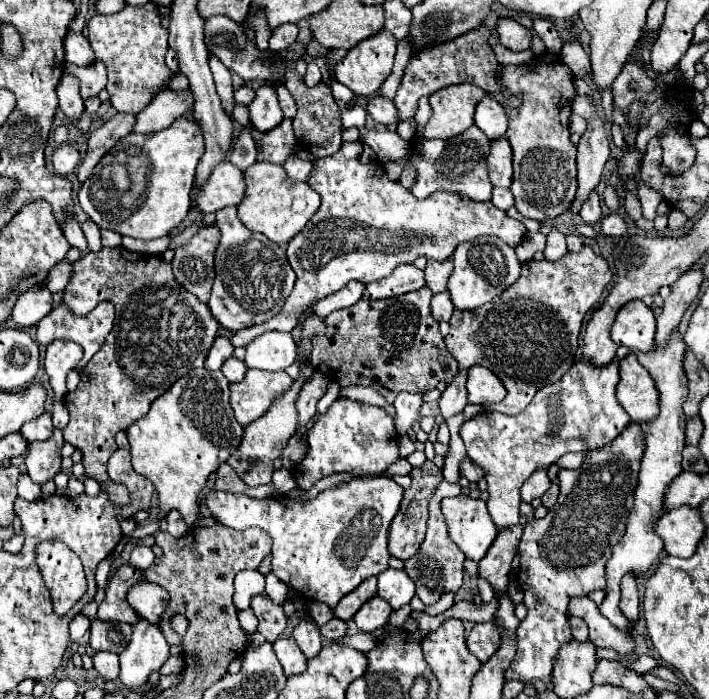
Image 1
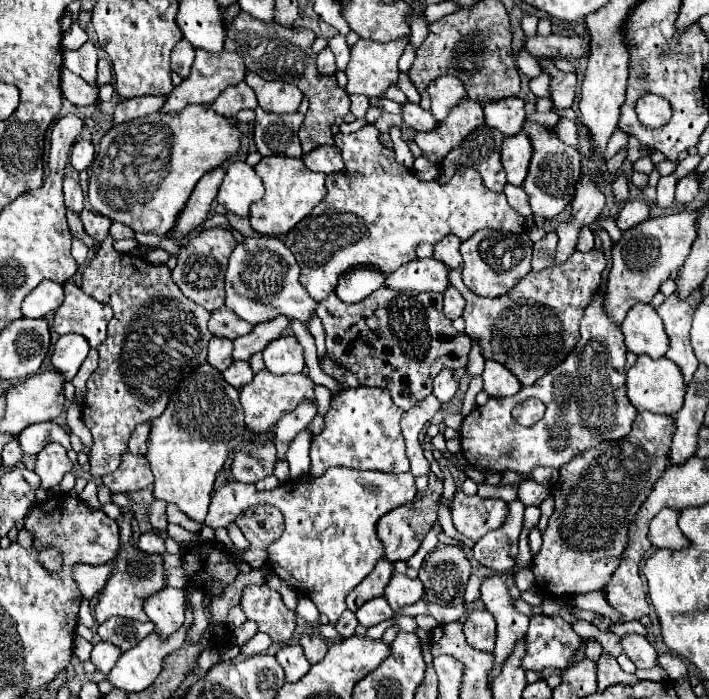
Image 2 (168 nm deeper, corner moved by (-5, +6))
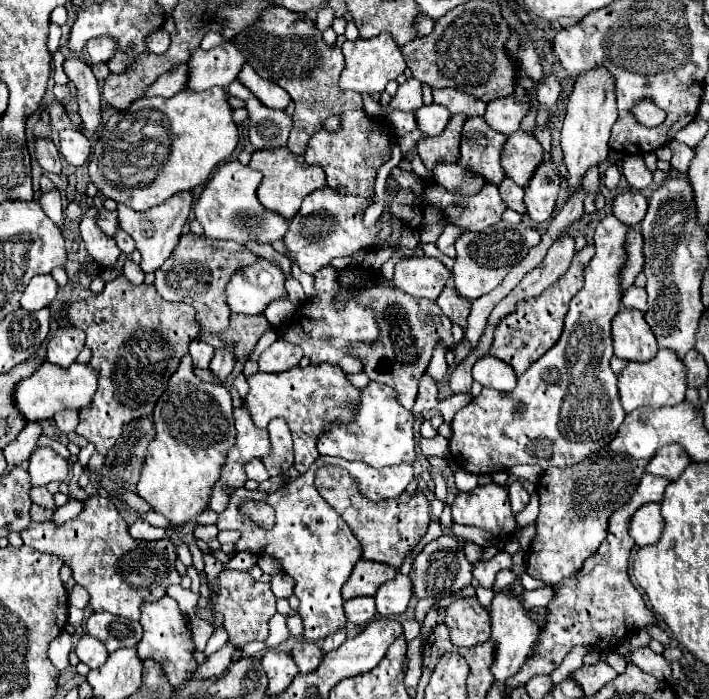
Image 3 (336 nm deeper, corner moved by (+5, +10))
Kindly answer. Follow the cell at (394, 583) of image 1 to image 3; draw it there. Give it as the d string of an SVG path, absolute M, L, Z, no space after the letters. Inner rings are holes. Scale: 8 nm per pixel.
M398 574L396 580L390 580L388 584L380 586L376 594L376 612L384 618L398 616L406 610L410 598L412 598L410 578L404 574Z

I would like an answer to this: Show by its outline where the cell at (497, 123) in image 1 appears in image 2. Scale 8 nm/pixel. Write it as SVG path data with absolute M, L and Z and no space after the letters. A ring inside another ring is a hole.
M506 98L498 102L486 102L484 116L486 116L486 126L496 128L504 136L514 136L520 132L524 124L524 116L526 116L524 100Z

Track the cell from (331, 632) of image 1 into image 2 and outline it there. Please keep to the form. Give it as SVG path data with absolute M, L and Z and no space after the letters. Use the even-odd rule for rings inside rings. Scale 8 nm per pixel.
M346 610L346 612L340 616L340 620L334 624L334 628L338 630L338 634L340 634L342 638L348 638L348 636L352 636L352 634L354 634L356 624L358 624L358 620L356 620L354 612Z

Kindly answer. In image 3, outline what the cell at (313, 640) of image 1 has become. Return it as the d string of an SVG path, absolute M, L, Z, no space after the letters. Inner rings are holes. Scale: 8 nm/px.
M300 638L294 642L294 648L292 648L292 658L294 662L298 664L300 672L302 674L308 674L308 672L314 672L320 662L322 662L322 650L318 644L308 644L308 640Z

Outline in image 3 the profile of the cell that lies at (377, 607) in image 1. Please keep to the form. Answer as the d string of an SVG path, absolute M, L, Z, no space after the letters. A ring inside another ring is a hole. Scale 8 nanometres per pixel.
M352 598L352 600L346 600L344 602L344 612L346 612L346 618L348 622L360 626L360 624L366 624L374 618L376 614L376 606L374 606L374 598Z

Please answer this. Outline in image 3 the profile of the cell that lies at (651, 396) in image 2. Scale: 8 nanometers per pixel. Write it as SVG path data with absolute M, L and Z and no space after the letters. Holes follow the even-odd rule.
M668 348L658 350L656 358L650 362L628 362L628 366L618 376L622 408L626 412L632 412L640 406L662 408L662 406L680 404L684 400L684 382L686 382L686 368L674 350Z

